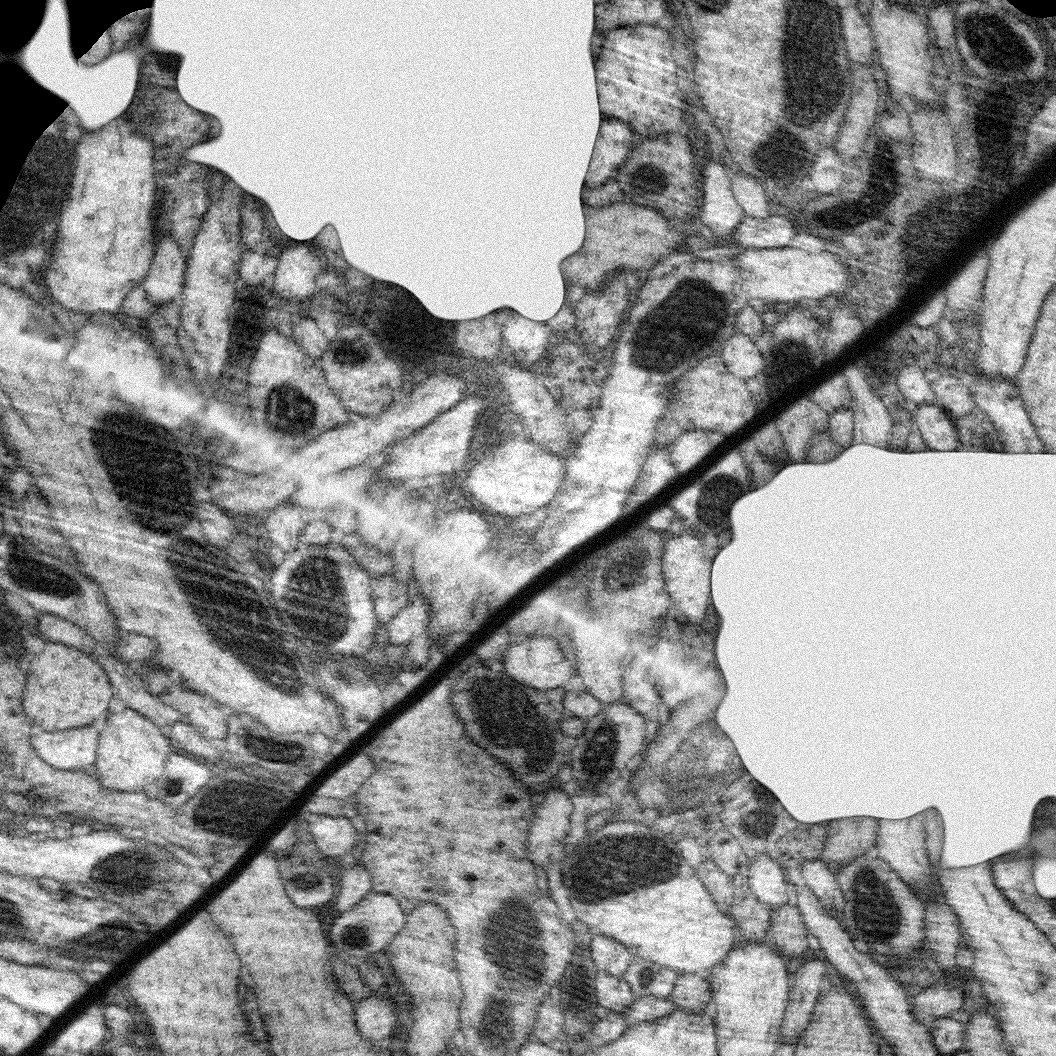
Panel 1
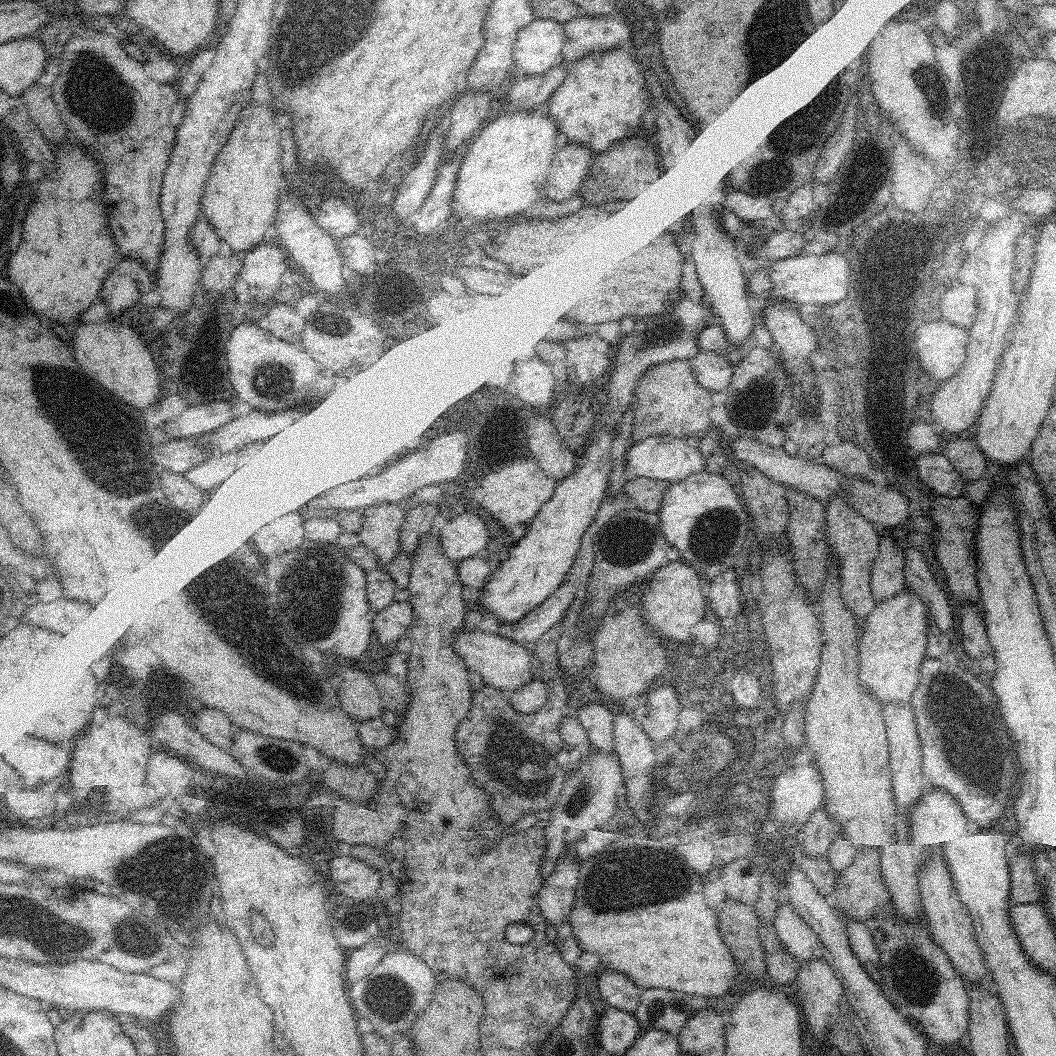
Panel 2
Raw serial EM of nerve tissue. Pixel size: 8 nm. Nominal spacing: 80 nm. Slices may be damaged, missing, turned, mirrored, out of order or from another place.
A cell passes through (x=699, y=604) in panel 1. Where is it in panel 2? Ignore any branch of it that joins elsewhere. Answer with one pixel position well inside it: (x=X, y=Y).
(x=674, y=603)

